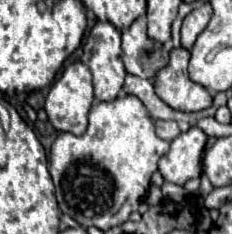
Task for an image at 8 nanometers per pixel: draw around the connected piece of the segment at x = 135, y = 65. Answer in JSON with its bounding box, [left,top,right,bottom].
[122,17,168,79]

